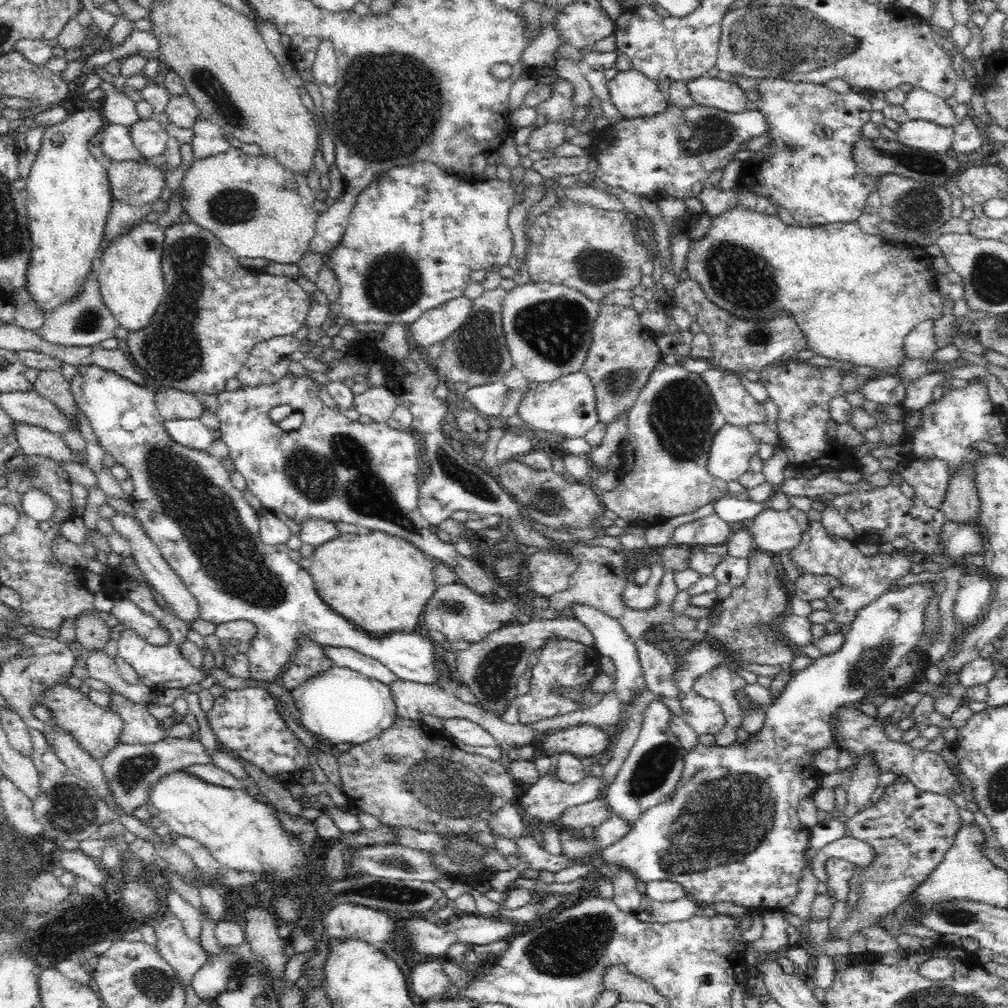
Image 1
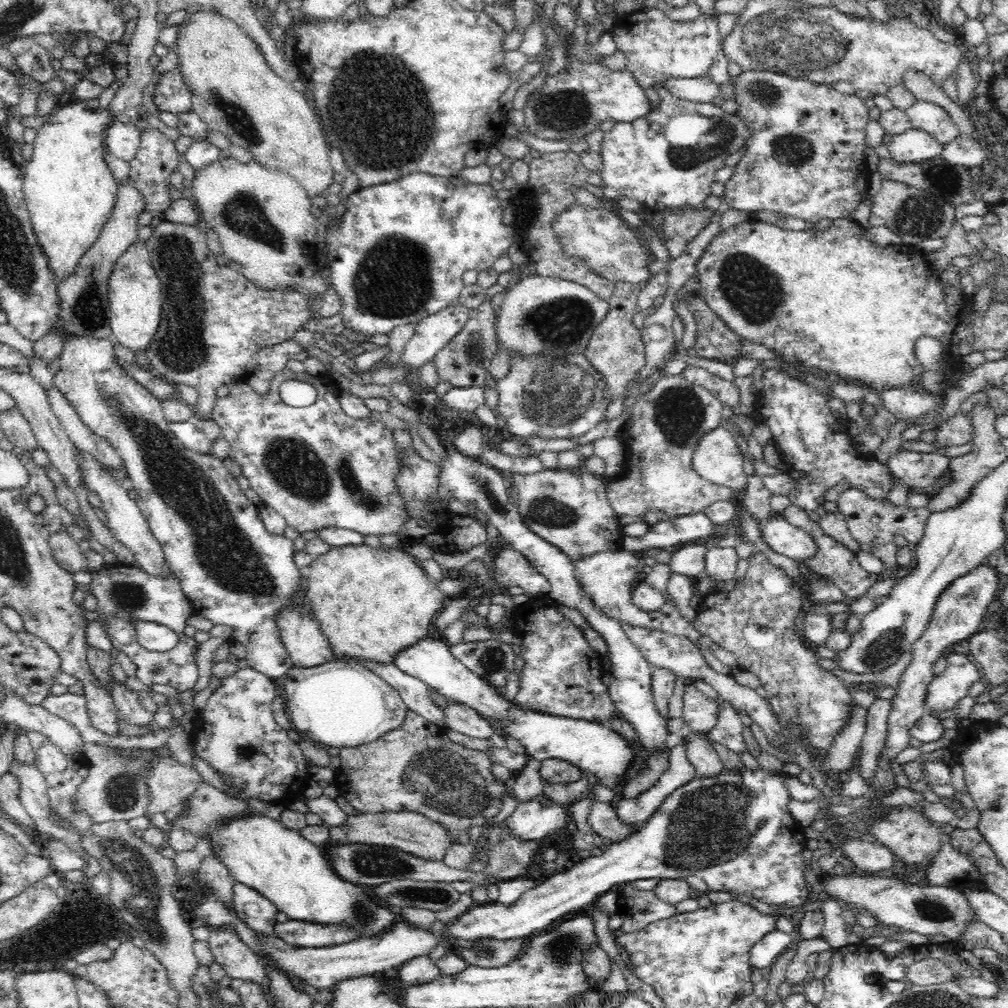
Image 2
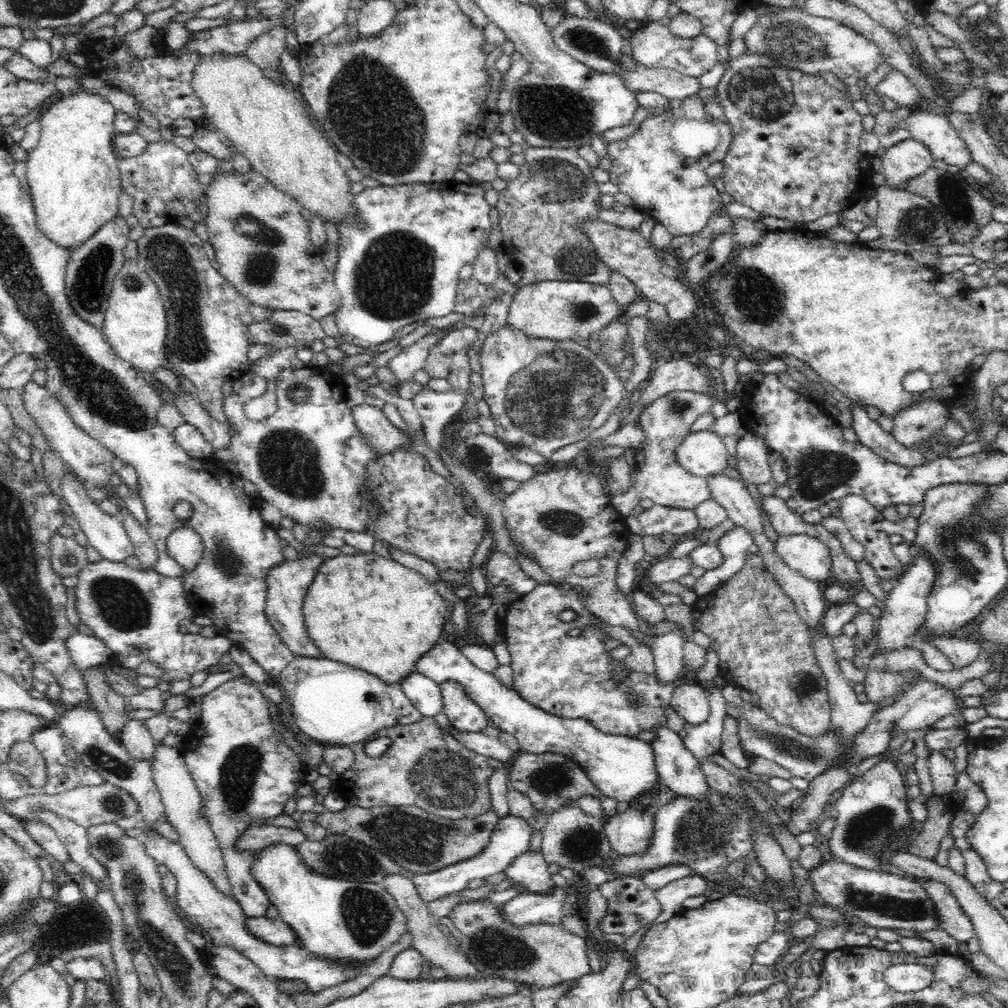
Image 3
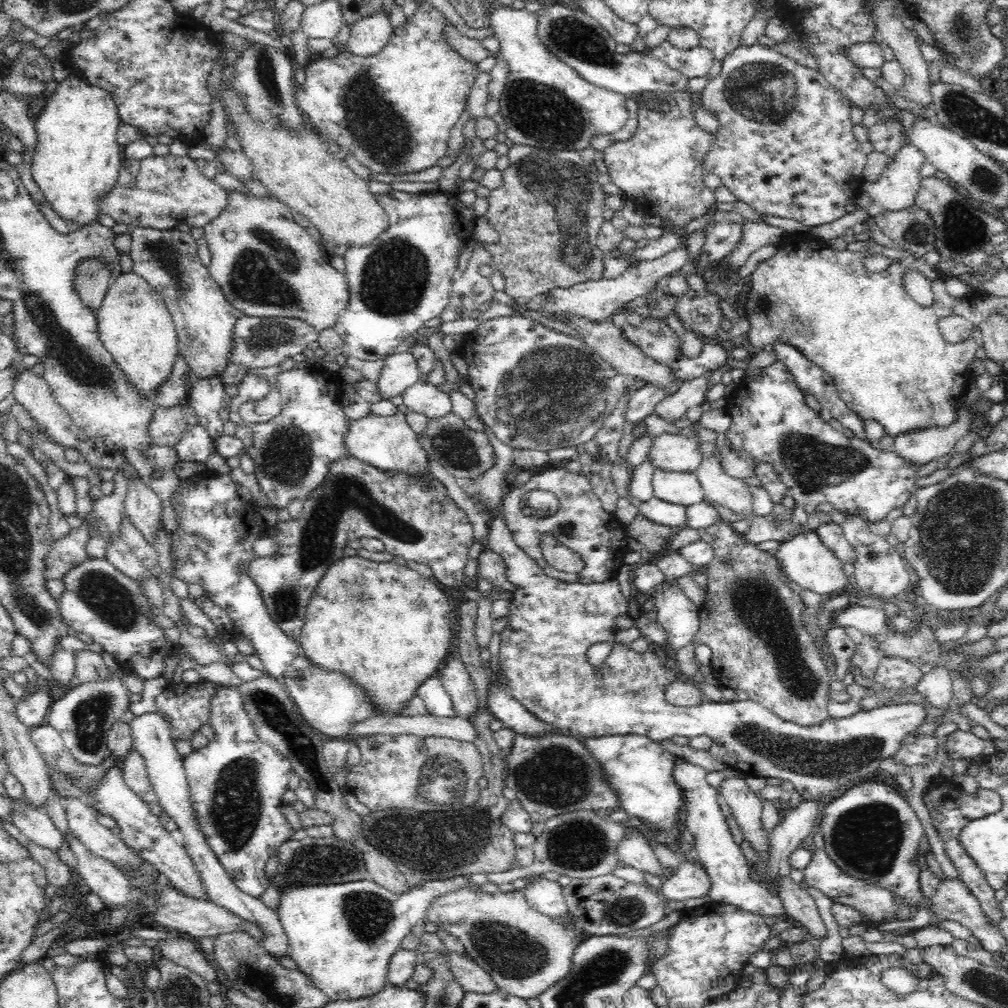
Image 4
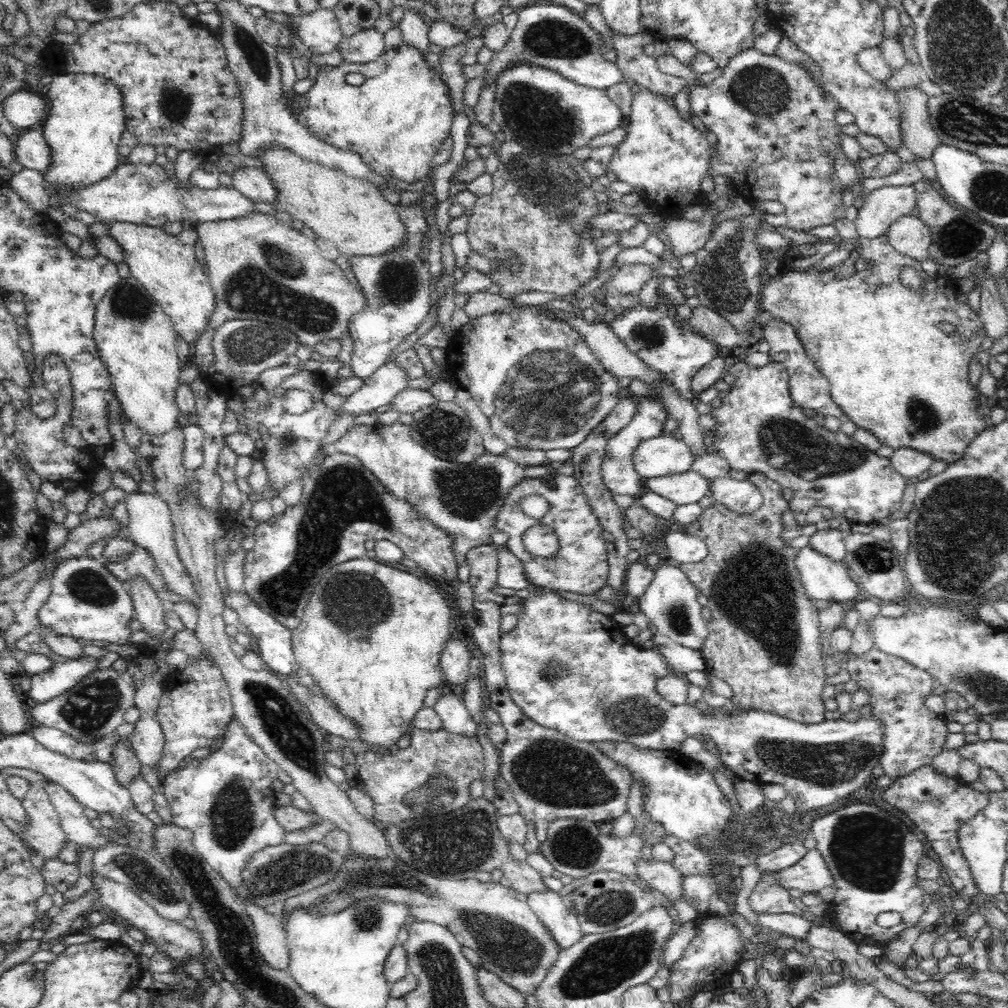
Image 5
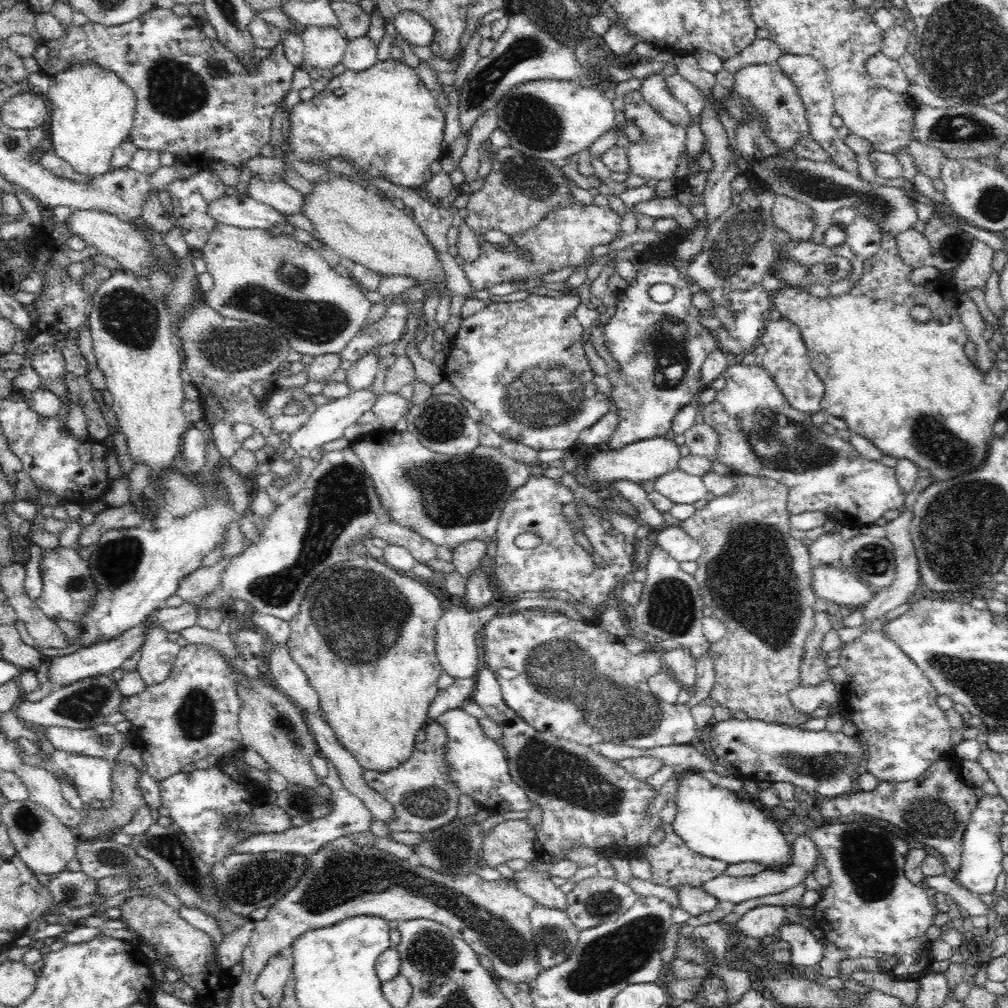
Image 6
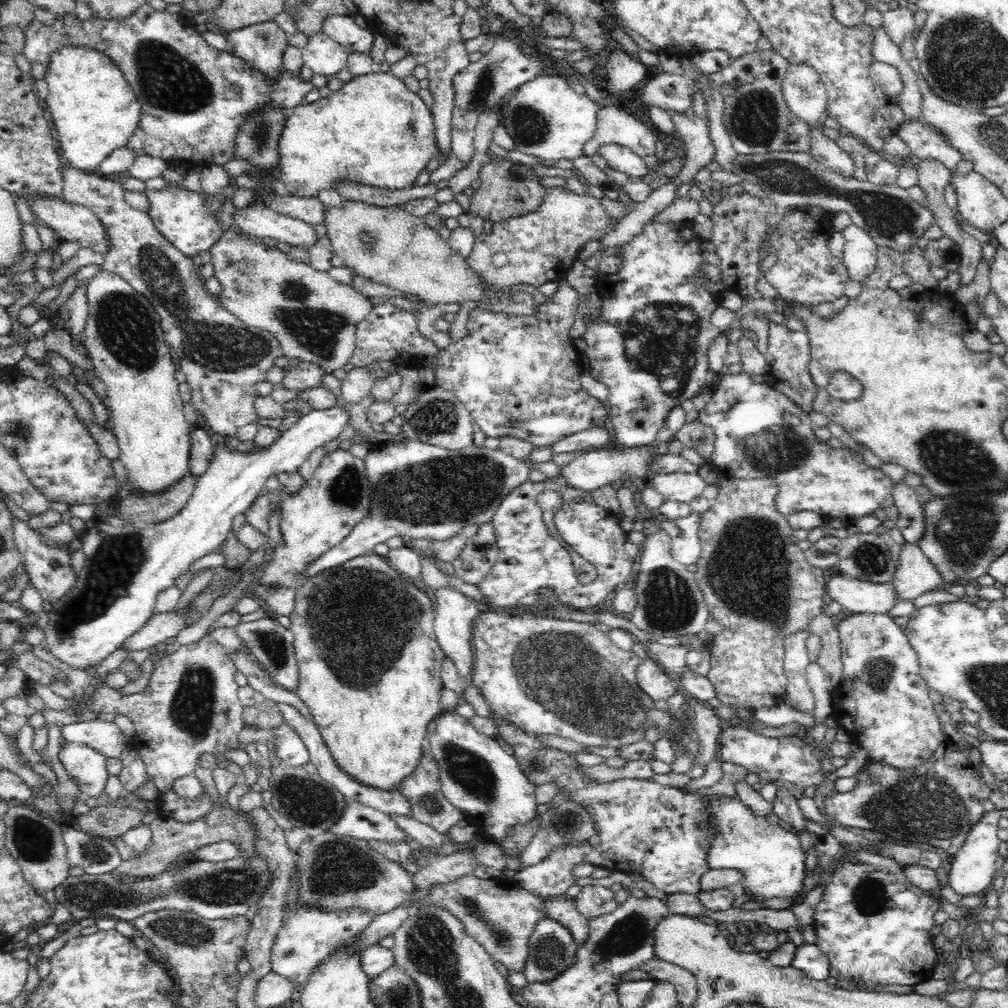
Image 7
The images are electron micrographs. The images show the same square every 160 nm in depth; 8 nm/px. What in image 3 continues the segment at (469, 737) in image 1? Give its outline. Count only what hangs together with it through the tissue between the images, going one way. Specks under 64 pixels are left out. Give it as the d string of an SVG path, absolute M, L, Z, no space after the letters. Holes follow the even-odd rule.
M444 682L439 685L443 698L443 713L451 726L462 732L483 733L489 726L488 718L482 708L466 694L464 687L457 682Z

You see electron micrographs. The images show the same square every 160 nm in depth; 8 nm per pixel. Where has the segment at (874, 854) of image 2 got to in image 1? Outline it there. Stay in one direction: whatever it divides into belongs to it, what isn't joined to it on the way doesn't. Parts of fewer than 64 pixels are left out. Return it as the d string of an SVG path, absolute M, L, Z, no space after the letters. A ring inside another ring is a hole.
M845 837L824 846L819 852L820 860L826 863L830 858L840 858L848 860L856 866L856 870L865 870L865 868L874 862L874 849L868 843L857 840L856 838Z

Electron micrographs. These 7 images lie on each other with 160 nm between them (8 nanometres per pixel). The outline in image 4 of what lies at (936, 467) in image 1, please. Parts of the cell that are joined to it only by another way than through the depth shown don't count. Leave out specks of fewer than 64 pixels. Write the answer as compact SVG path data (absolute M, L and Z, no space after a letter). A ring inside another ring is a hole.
M774 342L773 348L777 361L781 361L790 370L802 392L812 394L821 408L829 410L844 427L850 428L856 438L868 441L864 419L840 398L836 385L828 374L789 344Z

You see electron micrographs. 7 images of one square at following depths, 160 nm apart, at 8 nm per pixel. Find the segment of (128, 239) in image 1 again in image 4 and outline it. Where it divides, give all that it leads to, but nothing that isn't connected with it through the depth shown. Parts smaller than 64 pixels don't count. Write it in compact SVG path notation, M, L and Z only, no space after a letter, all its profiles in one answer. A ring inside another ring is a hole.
M126 272L111 280L100 309L96 312L99 339L130 383L148 399L166 382L178 355L175 324L164 298L138 274Z

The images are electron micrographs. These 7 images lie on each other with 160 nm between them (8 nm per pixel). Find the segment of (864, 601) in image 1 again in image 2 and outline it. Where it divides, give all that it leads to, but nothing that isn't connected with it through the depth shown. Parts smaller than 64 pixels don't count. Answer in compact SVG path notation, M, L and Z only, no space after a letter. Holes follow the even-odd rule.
M790 504L781 515L784 516L788 522L792 523L792 525L807 532L816 543L817 551L815 552L815 556L808 560L808 562L802 562L802 564L805 564L808 568L811 568L811 570L821 574L823 577L828 577L834 581L834 584L844 593L845 598L855 598L855 600L862 598L868 588L872 588L878 580L886 575L884 572L870 574L870 572L864 570L858 561L856 561L856 555L852 553L846 545L828 536L819 523L810 520L808 514L794 504Z

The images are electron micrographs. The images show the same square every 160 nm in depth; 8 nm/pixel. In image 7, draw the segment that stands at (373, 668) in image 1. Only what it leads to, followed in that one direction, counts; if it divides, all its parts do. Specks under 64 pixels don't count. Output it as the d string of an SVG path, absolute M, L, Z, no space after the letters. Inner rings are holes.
M451 710L442 712L442 714L435 719L435 721L436 731L433 734L428 732L424 749L428 750L429 754L432 754L432 756L435 757L440 770L440 783L442 786L442 791L444 795L446 795L446 799L454 805L454 808L458 809L458 811L462 813L463 820L466 820L470 825L473 825L476 828L476 834L481 837L482 842L494 843L502 851L502 842L508 838L507 836L516 825L519 825L520 823L527 823L529 820L532 820L540 814L536 811L538 803L536 802L534 785L532 785L532 783L528 781L528 778L526 778L526 775L520 771L516 758L514 756L510 756L510 754L504 750L503 743L496 737L488 737L484 736L484 734L480 734L480 732L476 730L475 726L472 726L468 718L464 718L464 716L460 716L460 714L456 714L454 710Z

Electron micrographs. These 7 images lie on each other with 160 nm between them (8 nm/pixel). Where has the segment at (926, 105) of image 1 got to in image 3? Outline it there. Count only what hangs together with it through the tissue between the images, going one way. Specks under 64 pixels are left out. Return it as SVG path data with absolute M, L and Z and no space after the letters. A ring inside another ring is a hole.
M915 107L912 109L912 114L907 123L911 137L926 146L934 159L944 161L944 165L956 165L960 169L964 169L966 165L973 162L967 144L959 137L956 130L952 128L946 116L936 113L934 109Z

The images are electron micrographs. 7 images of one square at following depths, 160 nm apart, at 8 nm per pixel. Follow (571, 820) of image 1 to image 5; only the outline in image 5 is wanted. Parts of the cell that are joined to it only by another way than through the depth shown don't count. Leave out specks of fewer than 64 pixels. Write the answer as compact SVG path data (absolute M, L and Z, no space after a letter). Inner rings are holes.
M640 858L640 860L635 863L635 867L637 874L641 877L642 880L645 880L652 889L655 888L656 890L659 890L668 899L679 899L686 901L695 908L695 904L693 904L693 902L689 902L689 900L685 900L684 895L682 894L682 876L680 872L678 872L678 869L674 869L674 865L666 862L660 862L660 860L655 859L650 860L650 862L647 862L646 860Z

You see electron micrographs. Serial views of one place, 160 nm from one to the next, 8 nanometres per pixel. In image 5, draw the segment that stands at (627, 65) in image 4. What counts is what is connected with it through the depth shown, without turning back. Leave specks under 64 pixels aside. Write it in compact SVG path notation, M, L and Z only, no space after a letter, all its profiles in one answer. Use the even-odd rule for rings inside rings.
M548 2L548 4L528 4L527 6L521 7L517 10L518 13L518 24L516 24L516 27L514 28L514 31L510 34L509 39L507 40L506 44L504 45L503 49L497 53L494 53L492 56L492 60L487 63L486 72L489 74L488 76L485 76L485 73L483 74L485 77L485 84L483 85L483 88L486 85L489 85L492 83L492 80L494 78L497 79L497 76L502 72L505 71L510 65L513 65L514 63L519 62L526 62L526 63L532 63L534 65L538 65L540 67L544 67L546 69L554 70L556 73L560 73L564 75L564 77L568 79L572 79L572 82L576 82L578 85L587 86L588 88L598 89L598 90L606 90L607 88L610 88L610 86L614 86L614 84L620 84L620 82L626 82L626 84L629 84L631 87L635 84L634 81L628 79L628 77L624 77L624 73L620 71L620 67L616 65L615 62L611 62L606 60L604 58L604 52L606 49L602 49L602 36L596 32L596 30L592 30L590 28L590 24L586 22L585 18L582 18L582 16L574 13L573 10L569 9L566 6L561 6L553 2Z

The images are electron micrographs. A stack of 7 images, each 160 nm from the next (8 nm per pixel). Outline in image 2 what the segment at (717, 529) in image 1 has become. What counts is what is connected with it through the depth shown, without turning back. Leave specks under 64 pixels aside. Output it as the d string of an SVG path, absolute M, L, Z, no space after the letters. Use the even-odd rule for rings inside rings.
M702 512L669 517L666 521L648 525L648 531L644 536L626 538L622 543L622 550L644 552L650 548L664 549L676 544L686 544L686 542L707 541L716 536L716 525Z

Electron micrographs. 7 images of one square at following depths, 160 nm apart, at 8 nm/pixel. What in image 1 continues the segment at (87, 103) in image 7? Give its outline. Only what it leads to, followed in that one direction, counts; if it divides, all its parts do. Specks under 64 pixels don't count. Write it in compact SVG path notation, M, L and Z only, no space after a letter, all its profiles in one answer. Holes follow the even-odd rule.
M94 109L86 111L78 110L74 114L68 114L67 118L64 118L63 122L56 125L48 126L43 132L43 138L41 140L41 147L34 157L33 164L30 166L29 176L26 178L27 186L27 219L28 229L30 232L30 239L32 242L32 250L30 251L30 262L28 262L28 270L26 270L26 289L28 293L32 295L32 301L44 311L44 313L52 313L57 310L61 305L76 299L83 292L83 285L91 274L93 261L99 256L99 251L102 248L105 238L105 229L107 226L107 218L112 204L111 186L107 175L107 165L96 159L90 151L88 151L88 145L90 139L94 136L96 131L102 127L102 113L98 113Z

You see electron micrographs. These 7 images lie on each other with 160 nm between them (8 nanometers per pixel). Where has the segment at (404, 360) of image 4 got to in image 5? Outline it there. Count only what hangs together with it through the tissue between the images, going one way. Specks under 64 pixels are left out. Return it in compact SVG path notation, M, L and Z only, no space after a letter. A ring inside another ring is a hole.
M394 361L386 362L365 381L362 388L347 397L336 411L336 418L344 412L358 416L392 402L396 395L408 388L408 381L402 366Z

